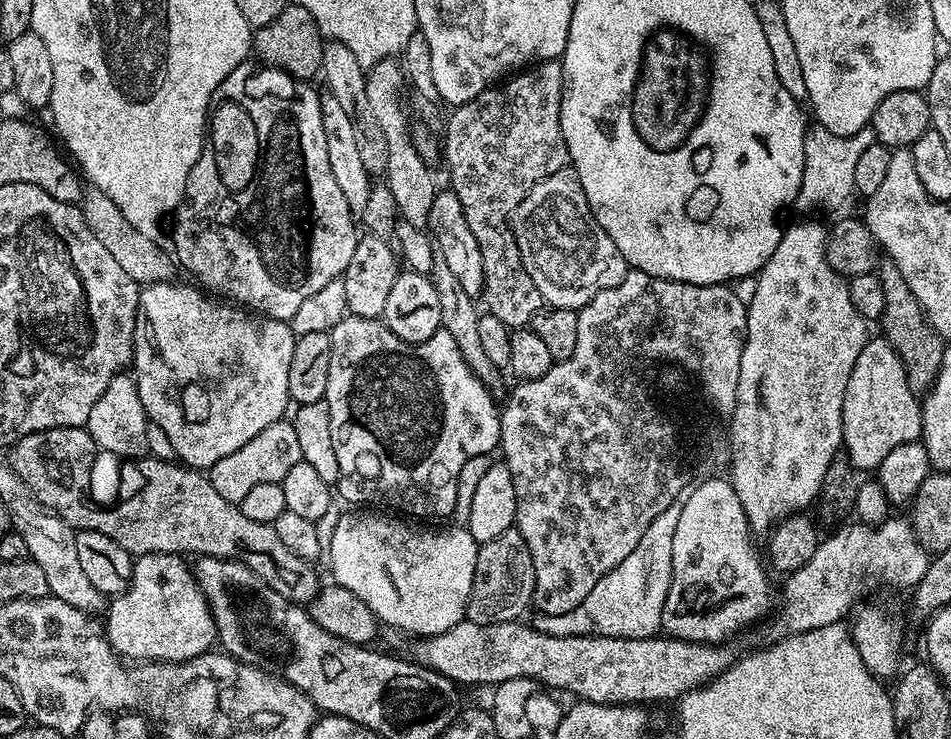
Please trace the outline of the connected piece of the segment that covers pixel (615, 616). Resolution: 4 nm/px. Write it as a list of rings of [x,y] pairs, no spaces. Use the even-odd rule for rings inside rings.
[[[679,507],[662,510],[650,522],[646,534],[634,546],[633,552],[610,574],[598,578],[598,583],[574,610],[557,616],[537,615],[534,626],[542,634],[551,636],[613,636],[641,640],[657,635],[663,629],[662,610],[666,606],[666,594],[672,581],[672,559],[674,558],[674,529],[678,526]]]

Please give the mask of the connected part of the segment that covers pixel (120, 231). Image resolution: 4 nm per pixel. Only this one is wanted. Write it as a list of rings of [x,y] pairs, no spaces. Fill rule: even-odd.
[[[91,186],[83,189],[82,211],[84,225],[93,232],[94,238],[98,238],[98,242],[102,242],[102,246],[106,246],[106,250],[110,250],[110,255],[118,262],[118,266],[122,266],[122,270],[126,270],[126,274],[130,274],[130,278],[134,278],[136,284],[162,284],[175,277],[172,275],[178,272],[178,268],[173,257],[169,253],[168,257],[160,249],[161,245],[157,241],[146,238],[146,234],[139,230],[134,230],[134,226],[126,222],[122,210],[118,210],[118,206],[114,206],[112,199],[102,194],[102,190]]]

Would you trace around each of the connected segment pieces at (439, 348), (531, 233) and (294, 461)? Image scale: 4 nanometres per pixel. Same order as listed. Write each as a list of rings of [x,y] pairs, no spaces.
[[[349,314],[342,322],[338,322],[338,326],[332,328],[330,335],[332,337],[330,378],[326,382],[324,401],[330,406],[330,438],[334,438],[334,454],[338,454],[338,482],[334,488],[339,499],[348,506],[375,506],[380,510],[395,510],[412,518],[420,518],[416,516],[451,517],[458,494],[458,473],[462,471],[462,466],[466,466],[470,458],[487,456],[497,451],[500,443],[501,413],[498,404],[492,401],[493,393],[470,370],[466,358],[462,358],[462,350],[458,350],[458,342],[454,342],[454,334],[441,330],[430,338],[426,338],[426,342],[411,344],[402,342],[398,334],[394,334],[384,325],[383,319],[371,320]]]
[[[570,166],[536,183],[515,210],[510,223],[526,274],[533,279],[534,286],[537,286],[549,307],[579,311],[602,290],[618,286],[618,282],[622,282],[624,275],[630,270],[606,230],[594,218],[582,184],[576,171]]]
[[[282,418],[278,422],[270,422],[266,430],[254,434],[254,438],[246,442],[246,446],[238,446],[234,454],[226,454],[226,458],[218,458],[218,462],[214,462],[214,466],[207,469],[206,475],[214,490],[218,490],[218,494],[222,494],[226,502],[240,505],[242,498],[246,498],[246,493],[254,486],[262,482],[281,484],[286,474],[290,474],[291,468],[298,466],[300,460],[302,460],[302,449],[298,447],[294,426],[291,419]]]

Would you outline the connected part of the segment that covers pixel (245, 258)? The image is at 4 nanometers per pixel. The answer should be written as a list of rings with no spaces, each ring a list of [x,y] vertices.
[[[245,62],[234,70],[230,70],[230,74],[226,74],[226,78],[218,86],[218,90],[214,90],[212,105],[208,107],[208,126],[204,138],[204,149],[194,170],[190,170],[190,178],[186,178],[184,197],[180,199],[174,219],[171,221],[173,224],[172,232],[170,228],[170,240],[172,236],[172,244],[176,247],[174,256],[179,267],[183,271],[185,268],[193,276],[191,279],[197,285],[203,286],[209,293],[215,294],[225,301],[235,302],[261,316],[288,322],[298,311],[298,306],[302,306],[302,302],[306,302],[306,298],[310,298],[310,294],[322,290],[322,286],[326,286],[326,282],[343,277],[346,266],[350,266],[350,258],[354,254],[358,231],[356,232],[356,224],[352,221],[355,220],[354,214],[350,210],[341,188],[338,187],[334,173],[330,170],[330,157],[326,155],[328,145],[326,130],[322,126],[321,93],[315,92],[311,88],[313,86],[311,83],[295,80],[292,75],[280,68],[252,63]]]

